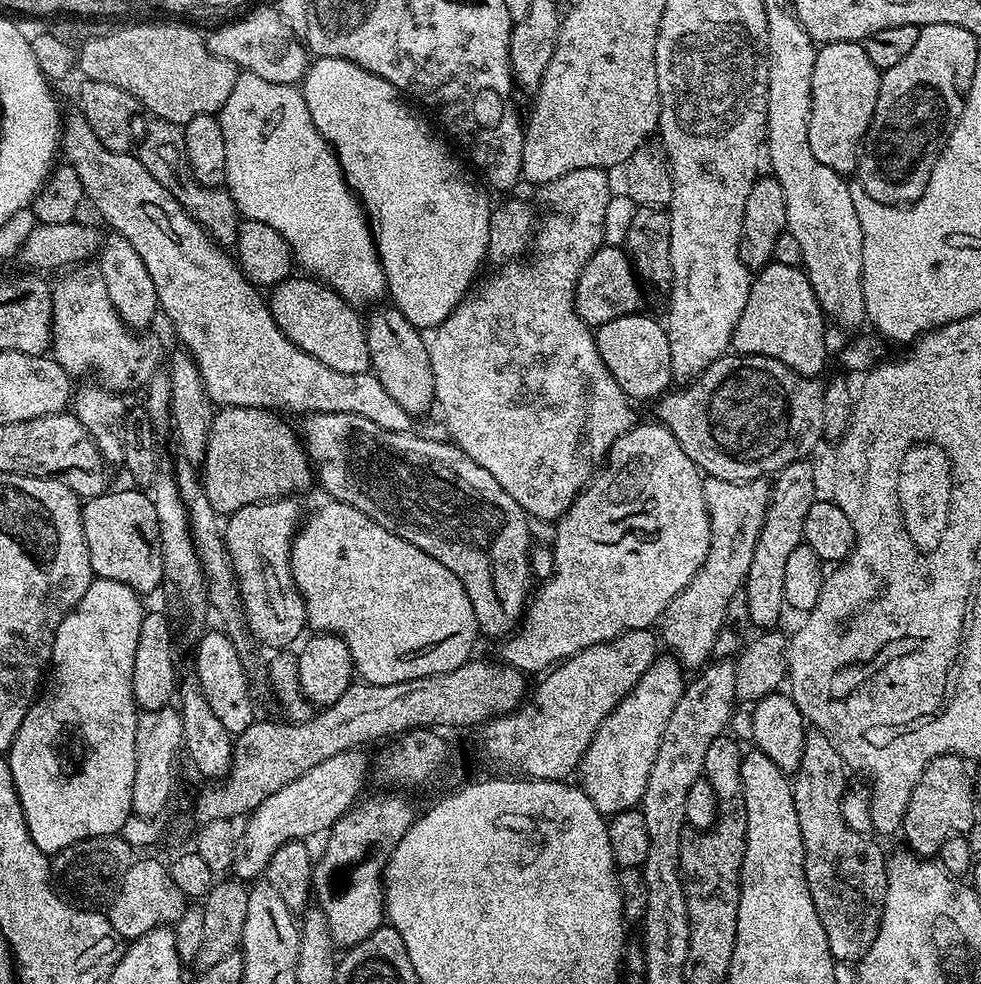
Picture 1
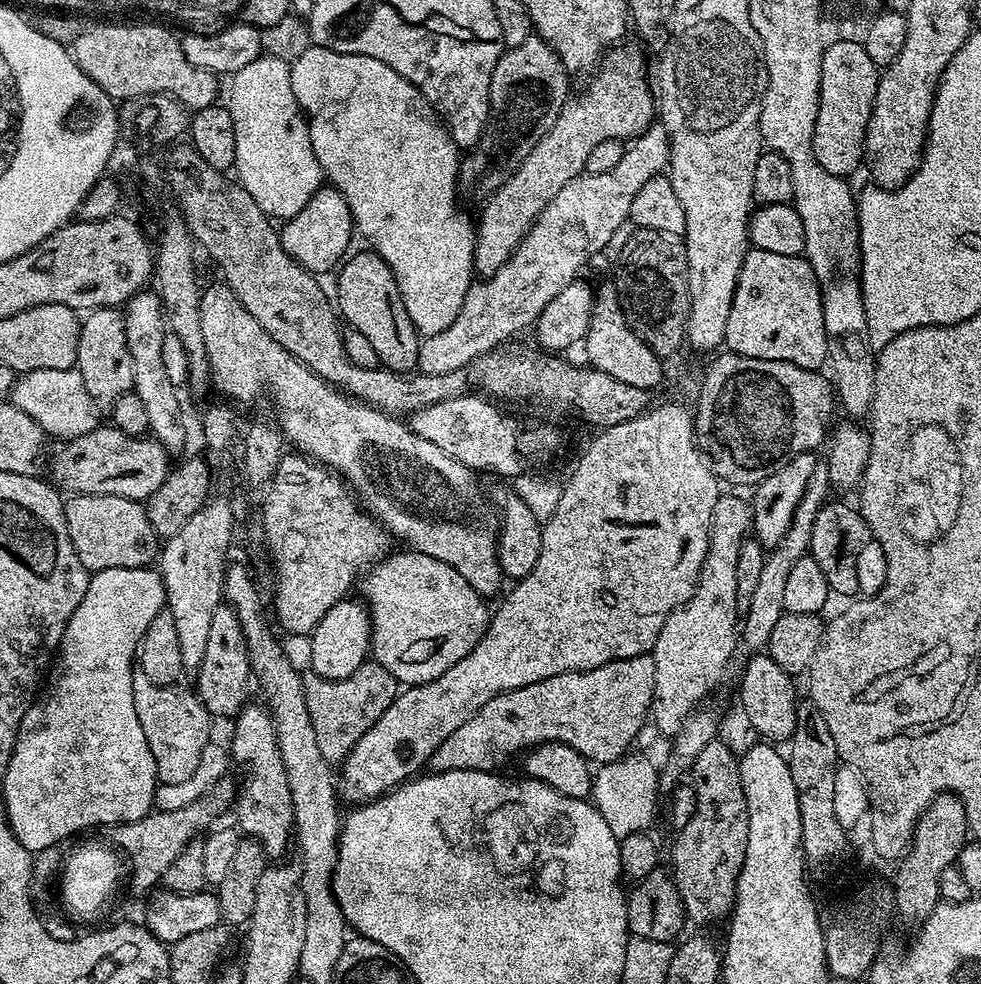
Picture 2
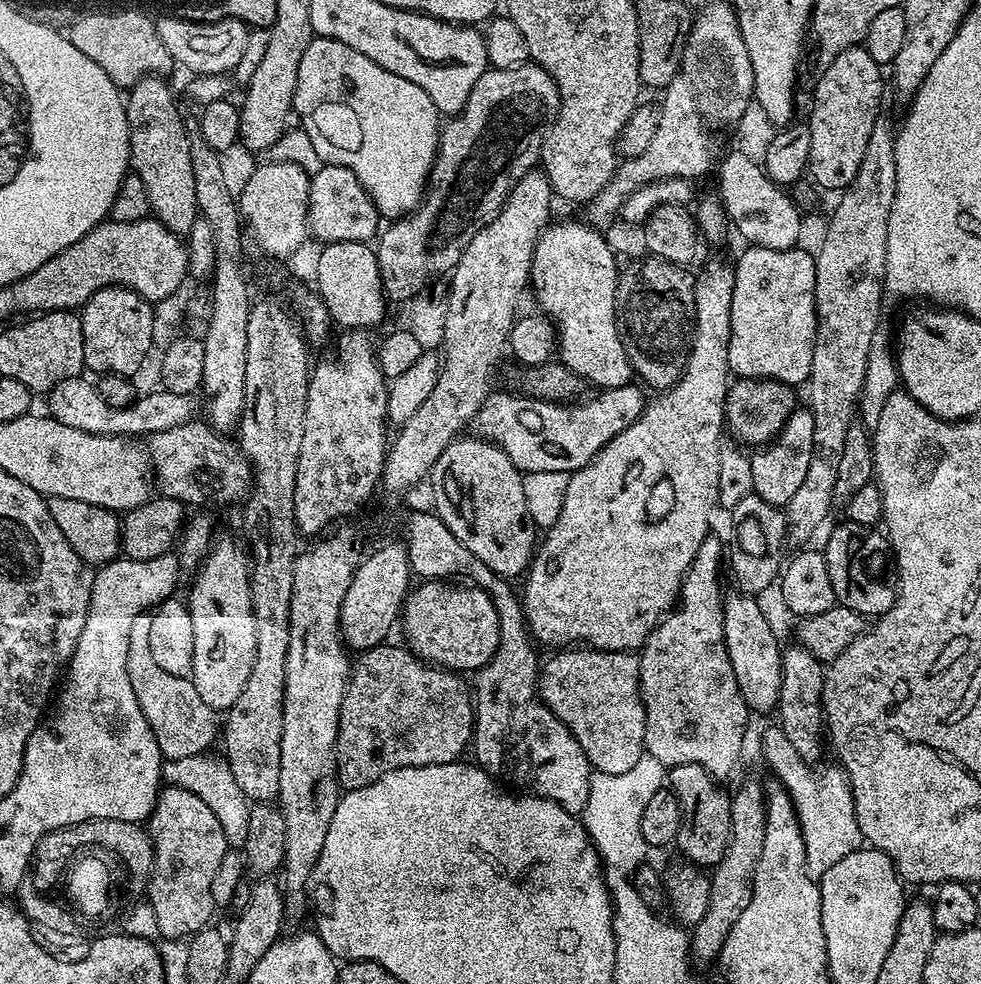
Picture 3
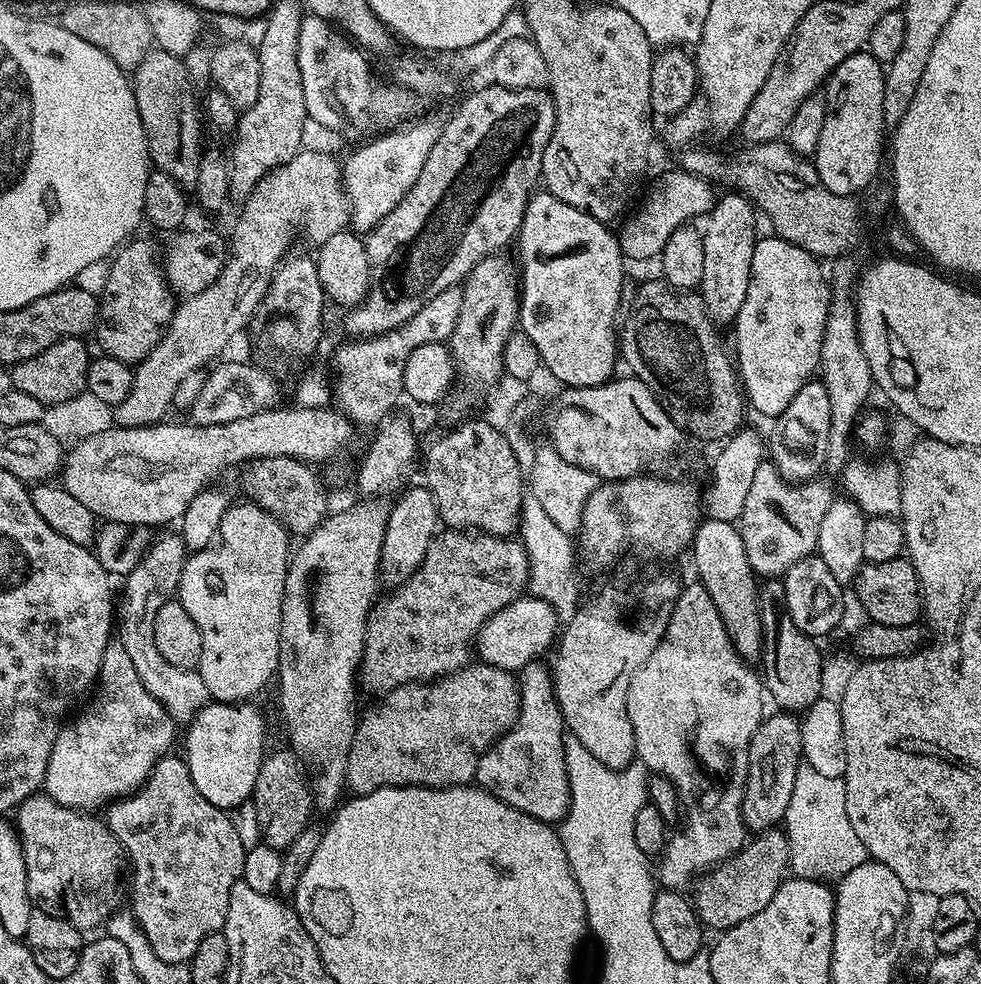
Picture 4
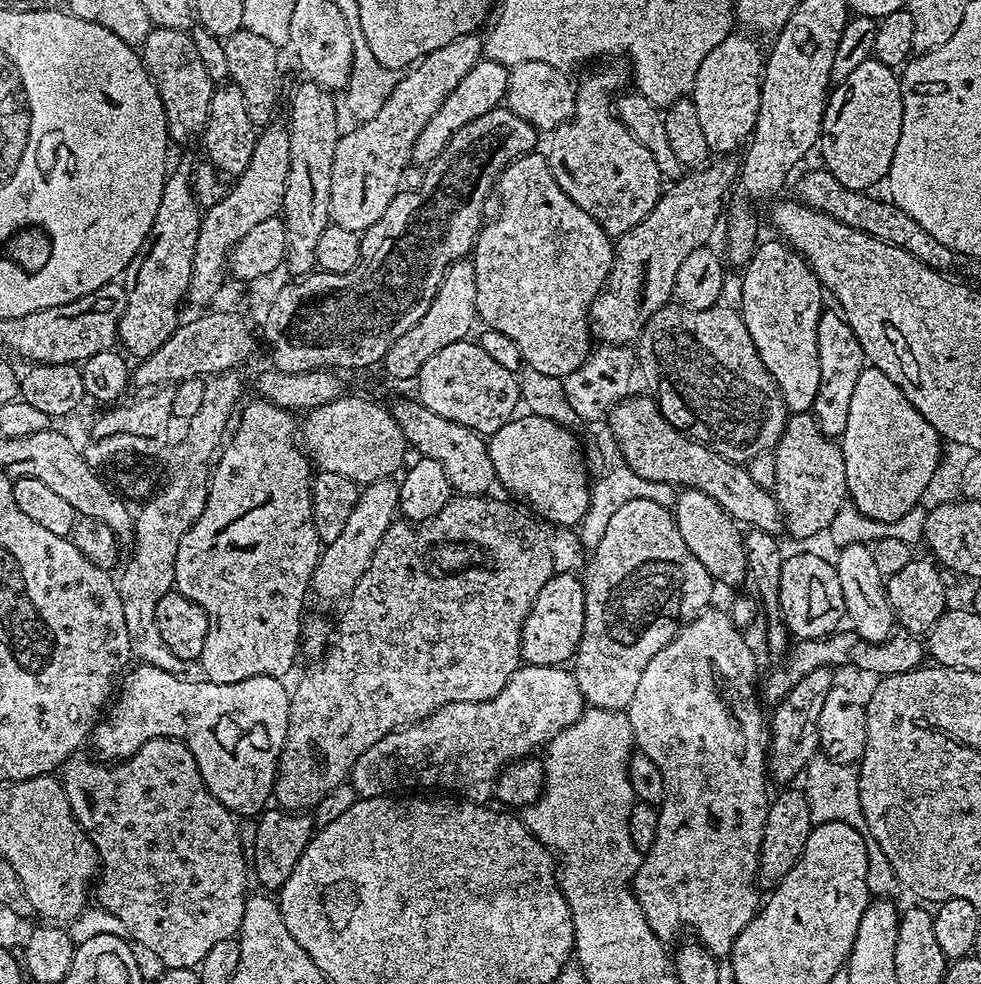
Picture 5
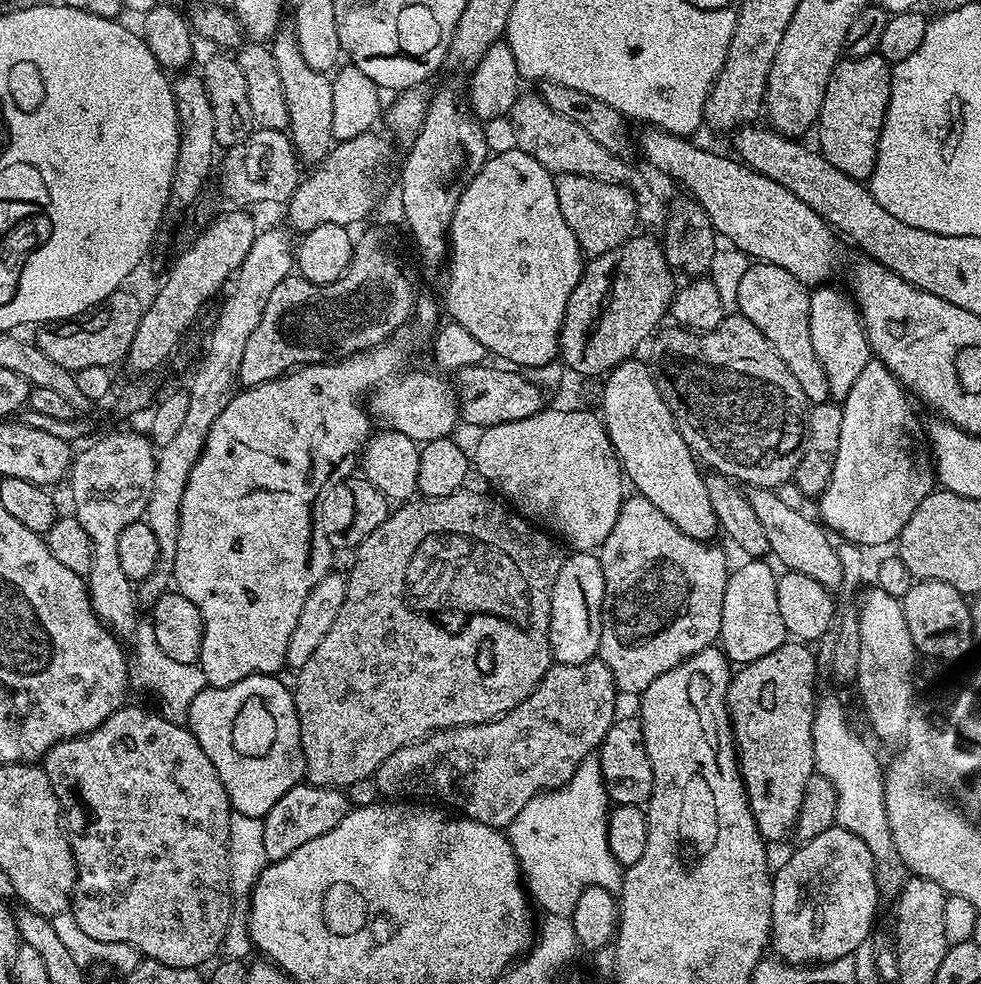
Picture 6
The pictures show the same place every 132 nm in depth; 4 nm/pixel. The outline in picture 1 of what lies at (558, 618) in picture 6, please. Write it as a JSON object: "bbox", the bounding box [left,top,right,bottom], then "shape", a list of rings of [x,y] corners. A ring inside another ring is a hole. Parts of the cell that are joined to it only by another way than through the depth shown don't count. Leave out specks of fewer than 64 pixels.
{"bbox":[290,499,478,684],"shape":[[[329,499],[327,503],[322,505],[317,512],[312,512],[309,516],[307,513],[306,519],[301,523],[296,535],[292,537],[292,557],[290,558],[292,581],[295,582],[308,611],[307,627],[320,634],[342,637],[350,650],[355,675],[365,684],[410,682],[414,678],[426,678],[434,674],[453,672],[458,666],[465,664],[473,655],[472,647],[476,644],[478,629],[474,618],[474,606],[470,606],[470,598],[466,598],[466,590],[462,590],[462,582],[458,582],[458,578],[454,578],[454,574],[450,574],[450,570],[446,570],[442,562],[418,550],[418,546],[398,538],[398,534],[378,526],[378,522],[362,514],[362,510],[354,510],[354,506],[343,504],[340,500]]]}

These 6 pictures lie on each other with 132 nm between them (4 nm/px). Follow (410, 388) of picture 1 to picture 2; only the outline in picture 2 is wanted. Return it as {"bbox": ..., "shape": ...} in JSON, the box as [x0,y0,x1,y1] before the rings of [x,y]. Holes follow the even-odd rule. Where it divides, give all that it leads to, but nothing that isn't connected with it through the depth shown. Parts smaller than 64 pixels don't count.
{"bbox":[334,251,422,373],"shape":[[[353,251],[335,273],[337,276],[334,304],[338,309],[339,319],[349,329],[358,334],[366,334],[366,338],[370,338],[374,354],[378,354],[380,364],[389,372],[411,373],[418,362],[422,337],[416,331],[414,322],[410,322],[410,314],[406,314],[406,306],[402,302],[398,282],[390,266],[377,252],[363,251]]]}

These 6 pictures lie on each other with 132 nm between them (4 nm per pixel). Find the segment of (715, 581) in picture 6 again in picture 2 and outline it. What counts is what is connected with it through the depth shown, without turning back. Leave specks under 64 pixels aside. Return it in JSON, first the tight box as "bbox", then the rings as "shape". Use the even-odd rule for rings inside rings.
{"bbox":[427,655,656,772],"shape":[[[652,655],[635,656],[625,660],[615,660],[606,666],[598,666],[585,672],[567,672],[530,686],[522,686],[513,692],[498,694],[470,722],[462,722],[446,742],[434,750],[428,759],[427,767],[432,772],[448,772],[452,768],[478,770],[479,772],[496,772],[511,756],[519,757],[525,750],[531,750],[539,744],[565,744],[578,750],[585,760],[599,766],[619,760],[629,751],[636,740],[636,735],[644,728],[644,720],[649,719],[652,697],[656,694],[654,686],[654,658]]]}

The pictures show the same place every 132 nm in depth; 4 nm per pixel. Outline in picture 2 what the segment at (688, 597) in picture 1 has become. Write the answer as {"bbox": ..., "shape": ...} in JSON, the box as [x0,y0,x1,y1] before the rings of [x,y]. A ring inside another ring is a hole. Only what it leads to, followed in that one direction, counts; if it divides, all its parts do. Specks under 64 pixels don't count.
{"bbox":[650,494,752,738],"shape":[[[728,494],[721,495],[720,501],[714,506],[714,514],[712,515],[712,525],[708,528],[708,553],[704,559],[704,565],[700,571],[700,577],[696,583],[696,589],[691,598],[686,601],[683,608],[675,608],[670,614],[670,618],[666,618],[666,626],[662,626],[662,634],[658,634],[658,642],[656,647],[652,649],[650,655],[654,658],[654,686],[656,687],[656,694],[652,697],[652,707],[650,709],[651,723],[656,723],[656,728],[661,732],[665,738],[675,736],[676,731],[684,725],[684,720],[691,716],[693,712],[701,707],[700,704],[716,687],[720,684],[720,679],[724,676],[724,667],[728,664],[728,659],[731,658],[732,652],[737,651],[738,648],[738,613],[736,611],[736,595],[738,594],[738,552],[742,550],[744,541],[749,539],[752,532],[752,506],[747,499],[744,500],[740,496],[728,496]]]}

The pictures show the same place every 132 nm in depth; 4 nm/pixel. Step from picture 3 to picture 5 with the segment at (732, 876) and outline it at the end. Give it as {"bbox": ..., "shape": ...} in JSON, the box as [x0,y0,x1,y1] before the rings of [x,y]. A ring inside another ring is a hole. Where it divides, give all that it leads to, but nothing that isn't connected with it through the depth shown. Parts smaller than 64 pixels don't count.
{"bbox":[766,668,834,786],"shape":[[[819,668],[818,670],[810,670],[810,674],[806,674],[806,678],[802,678],[802,682],[798,682],[798,686],[794,686],[794,690],[786,696],[782,701],[775,705],[776,708],[770,712],[770,735],[766,740],[766,772],[773,781],[774,779],[780,783],[780,786],[788,786],[793,783],[792,780],[796,775],[798,777],[805,771],[805,768],[813,760],[817,759],[818,753],[821,751],[818,734],[818,718],[825,705],[826,694],[828,694],[834,685],[833,669]]]}

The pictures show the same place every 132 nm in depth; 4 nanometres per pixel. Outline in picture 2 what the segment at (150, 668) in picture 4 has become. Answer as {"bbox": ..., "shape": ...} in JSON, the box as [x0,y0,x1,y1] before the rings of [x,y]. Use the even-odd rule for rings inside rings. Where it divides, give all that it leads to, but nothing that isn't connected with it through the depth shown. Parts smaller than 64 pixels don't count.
{"bbox":[132,670,213,784],"shape":[[[139,670],[132,673],[132,685],[134,714],[138,714],[138,723],[142,726],[142,734],[146,734],[150,754],[154,754],[157,781],[161,784],[186,782],[197,769],[202,750],[213,739],[213,717],[191,687],[155,684]]]}

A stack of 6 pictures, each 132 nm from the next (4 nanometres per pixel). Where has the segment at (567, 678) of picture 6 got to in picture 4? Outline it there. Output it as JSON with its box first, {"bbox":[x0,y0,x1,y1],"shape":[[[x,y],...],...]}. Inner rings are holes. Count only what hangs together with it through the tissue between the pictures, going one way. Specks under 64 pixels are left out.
{"bbox":[344,662,520,796],"shape":[[[483,662],[469,663],[467,668],[459,668],[450,676],[442,676],[439,680],[431,682],[413,682],[403,684],[401,688],[395,688],[393,692],[383,693],[381,702],[377,708],[372,708],[368,713],[359,717],[356,733],[352,739],[352,745],[348,751],[348,765],[344,771],[344,779],[349,789],[357,796],[365,796],[374,790],[383,788],[458,788],[468,786],[475,781],[478,762],[482,754],[495,740],[499,740],[504,733],[510,731],[520,713],[520,686],[517,677],[511,672],[502,670],[493,664]]]}

